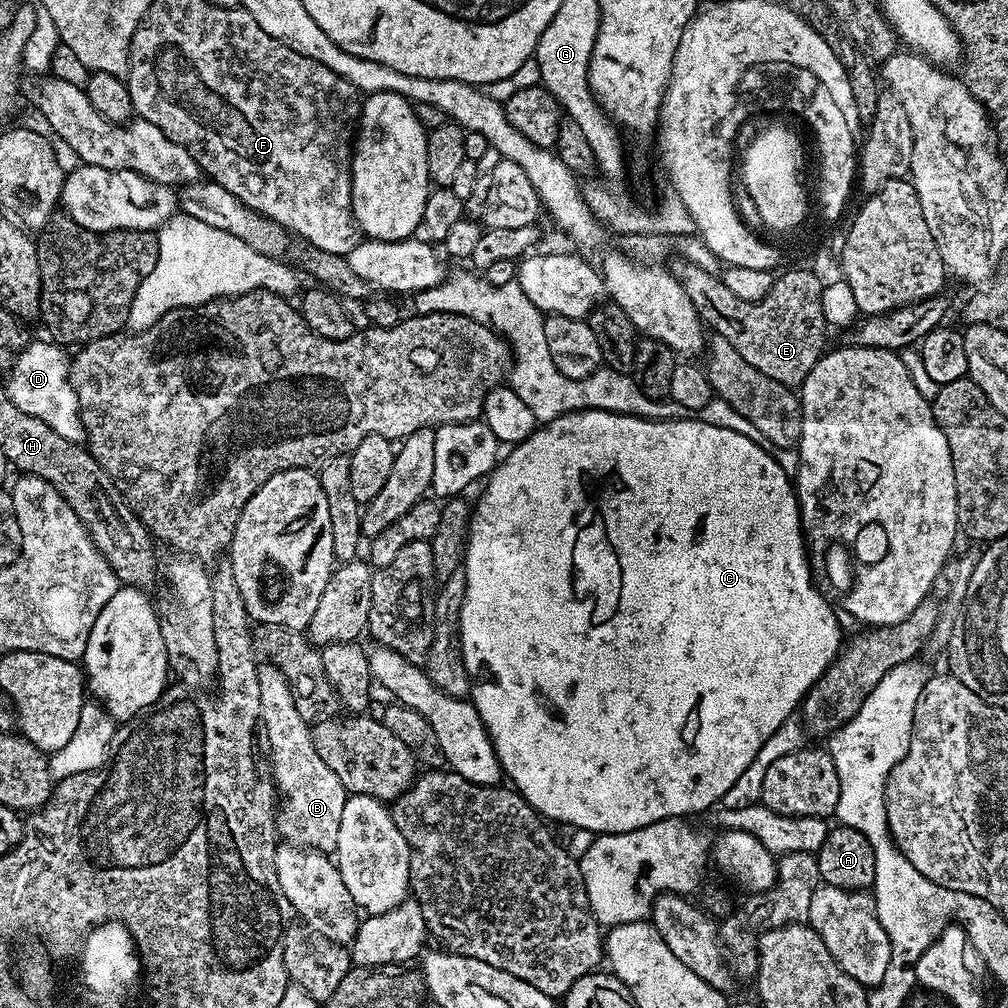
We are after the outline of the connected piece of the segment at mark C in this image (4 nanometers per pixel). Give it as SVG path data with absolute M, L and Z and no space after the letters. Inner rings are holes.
M586 410L586 411L585 411L585 412L567 412L567 413L566 413L566 414L562 414L562 415L561 415L561 416L559 416L559 417L558 417L558 418L554 418L554 419L553 419L553 420L550 420L550 421L547 421L547 422L544 422L544 423L541 423L541 424L540 424L540 425L539 425L539 427L537 427L537 429L536 429L536 431L534 431L534 432L531 432L531 434L530 434L530 435L529 435L529 436L528 436L528 437L526 437L526 438L525 438L525 439L524 439L524 440L523 440L523 442L522 442L522 443L520 443L520 444L518 444L518 445L515 445L515 447L513 447L513 448L512 448L512 449L511 449L511 451L509 451L509 452L512 452L512 453L510 453L510 454L509 454L509 456L508 456L508 457L506 457L506 456L507 456L507 455L505 455L505 456L504 456L504 457L503 457L503 459L501 459L501 460L500 460L500 461L499 461L499 463L497 463L497 465L496 465L496 467L495 467L495 468L493 468L493 469L492 469L492 471L491 471L491 473L490 473L490 475L489 475L489 476L488 476L488 477L487 477L487 480L486 480L486 483L485 483L485 484L484 484L484 485L483 485L483 487L484 487L484 486L485 486L485 488L484 488L484 493L482 493L482 494L481 494L481 496L480 496L480 501L478 501L478 502L477 502L477 504L474 504L474 507L473 507L473 508L472 508L472 509L471 509L471 512L470 512L470 519L469 519L469 521L468 521L468 538L467 538L467 541L466 541L466 543L465 543L465 546L464 546L464 561L463 561L463 563L462 563L462 571L463 571L463 573L464 573L464 581L465 581L465 582L466 582L466 594L465 594L465 595L464 595L464 597L463 597L463 598L462 598L462 610L461 610L461 611L460 611L460 622L459 622L459 625L458 625L458 631L459 631L459 633L460 633L460 653L461 653L461 654L462 654L462 658L463 658L463 659L464 659L464 665L465 665L465 666L466 666L466 670L467 670L467 671L468 671L468 679L469 679L469 681L470 681L470 701L471 701L471 704L472 704L472 705L473 705L473 707L475 707L475 708L476 708L476 710L477 710L477 712L478 712L478 714L479 714L479 715L480 715L480 716L481 716L481 720L482 720L482 722L483 722L483 723L484 723L484 724L485 724L485 730L486 730L486 731L487 731L487 732L488 732L488 734L489 734L489 737L490 737L490 738L491 738L491 740L492 740L492 744L493 744L493 749L494 749L494 750L495 750L495 752L496 752L496 757L497 757L497 759L499 759L499 760L500 760L500 765L501 765L501 767L502 767L502 768L503 768L503 775L504 775L504 776L505 776L505 777L507 777L507 779L508 779L508 780L509 780L509 778L510 778L510 779L512 779L512 781L510 781L510 784L511 784L511 787L512 787L512 788L513 788L513 789L515 789L515 791L517 791L517 792L519 792L519 793L520 793L520 795L521 795L521 796L523 796L523 797L524 797L524 800L525 800L525 801L526 801L526 802L527 802L527 803L528 803L528 804L529 804L529 805L530 805L530 807L532 807L532 809L533 809L533 810L534 810L534 811L536 811L536 812L538 812L538 813L540 813L540 815L541 815L541 817L543 817L543 819L544 819L544 820L545 820L545 821L548 821L548 822L553 822L553 821L552 821L552 820L557 820L557 822L558 822L558 823L560 823L560 824L569 824L569 826L570 826L570 827L572 827L572 828L585 828L585 830L586 830L586 831L588 831L588 832L592 832L592 833L591 833L591 834L611 834L611 833L613 833L613 832L629 832L629 831L630 831L630 830L638 830L638 829L639 829L639 828L645 828L645 827L646 827L646 826L650 826L650 825L651 825L651 824L653 824L653 823L654 823L654 822L658 822L658 821L659 821L659 820L675 820L675 819L677 819L677 818L692 818L692 815L694 815L694 814L695 814L695 812L704 812L704 811L706 811L706 810L707 810L707 808L712 808L712 807L714 807L714 806L715 806L715 804L717 804L717 805L719 805L719 804L720 804L720 803L721 803L721 801L723 801L723 798L724 798L724 795L725 795L725 794L726 794L726 790L730 790L730 786L734 786L734 782L738 782L738 778L739 778L739 776L741 776L741 775L742 775L742 770L746 770L746 766L750 766L750 762L754 762L754 758L755 758L755 757L756 757L756 755L757 755L757 754L758 754L758 750L760 750L760 749L761 749L761 748L762 748L762 746L763 746L763 744L764 744L764 743L766 743L766 742L767 742L767 739L768 739L768 738L770 738L770 736L771 736L771 735L772 735L772 734L774 734L774 732L775 732L775 731L776 731L776 730L778 730L778 728L779 728L779 727L780 727L780 726L782 726L782 725L783 725L783 723L784 723L784 722L786 722L786 721L787 721L787 720L791 720L791 719L793 719L793 716L794 716L794 713L795 713L795 712L792 712L792 711L794 711L794 710L795 710L795 708L796 708L796 711L797 711L797 709L799 709L799 708L800 708L800 707L801 707L801 704L802 704L802 701L803 701L803 698L804 698L804 696L805 696L805 695L806 695L806 693L808 693L808 691L810 691L810 689L811 689L811 688L812 688L812 686L813 686L813 685L814 685L814 684L816 684L816 683L817 683L817 682L818 682L818 678L819 678L819 677L820 677L820 675L821 675L821 674L822 674L822 673L823 673L823 672L824 672L824 671L826 671L826 669L827 669L827 668L828 668L828 667L829 667L829 666L830 666L830 662L831 662L831 661L832 661L832 659L834 659L834 657L836 657L836 655L837 655L837 654L839 654L839 653L840 653L840 649L841 649L841 647L842 647L842 635L841 635L841 636L840 636L840 624L839 624L839 622L838 622L838 621L836 621L836 612L835 612L835 610L834 610L834 609L832 609L832 608L831 608L831 606L830 606L830 605L828 605L828 600L827 600L827 598L826 598L826 597L824 597L824 596L823 596L823 594L822 594L822 593L820 593L820 592L819 592L819 590L818 590L818 589L816 589L816 584L815 584L815 582L814 582L814 581L812 581L812 576L811 576L811 574L810 574L810 573L808 573L808 556L807 556L807 554L806 554L806 553L804 553L804 544L805 544L805 545L806 545L806 536L805 536L805 533L804 533L804 532L803 532L803 531L802 531L802 517L801 517L801 515L800 515L800 506L799 506L799 503L798 503L798 501L797 501L797 499L796 499L796 489L795 489L795 487L794 487L794 484L793 484L793 481L792 481L792 480L791 480L791 479L790 479L790 478L789 478L789 476L788 476L788 475L786 475L786 474L785 474L785 472L784 472L784 471L783 471L783 470L782 470L782 466L778 466L778 462L774 462L774 458L770 458L770 454L769 454L769 453L768 453L768 452L767 452L767 451L766 451L766 450L762 450L762 446L758 446L758 442L750 442L750 438L746 438L746 434L738 434L738 430L726 430L726 429L725 429L725 428L723 428L723 427L722 427L722 426L710 426L710 425L709 425L709 424L707 424L707 423L706 423L706 422L702 422L702 421L701 421L701 420L700 420L700 419L698 419L698 418L684 418L684 419L688 419L688 420L680 420L680 419L681 419L681 418L665 418L665 419L663 419L663 420L649 420L649 419L647 419L647 418L645 418L645 417L643 417L643 416L623 416L623 415L622 415L622 414L618 414L618 413L617 413L617 412L603 412L603 411L602 411L602 410Z

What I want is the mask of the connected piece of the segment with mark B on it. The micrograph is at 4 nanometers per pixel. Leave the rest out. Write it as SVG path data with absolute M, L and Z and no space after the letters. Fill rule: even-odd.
M271 662L261 663L259 669L262 722L266 726L268 755L272 761L272 779L276 782L279 796L276 831L285 841L325 854L335 853L338 842L338 826L342 826L342 810L346 806L350 794L344 789L342 782L338 782L338 774L334 774L334 770L330 770L330 766L326 766L326 762L322 762L321 755L314 748L309 721L302 718L284 675Z

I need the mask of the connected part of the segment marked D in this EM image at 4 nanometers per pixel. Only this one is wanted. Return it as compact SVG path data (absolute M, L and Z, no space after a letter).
M47 339L36 340L27 345L17 355L16 363L7 373L8 396L26 414L34 418L42 418L50 430L62 434L62 438L77 442L85 439L84 423L80 420L80 407L78 394L74 390L70 379L70 356L59 344L49 342Z

